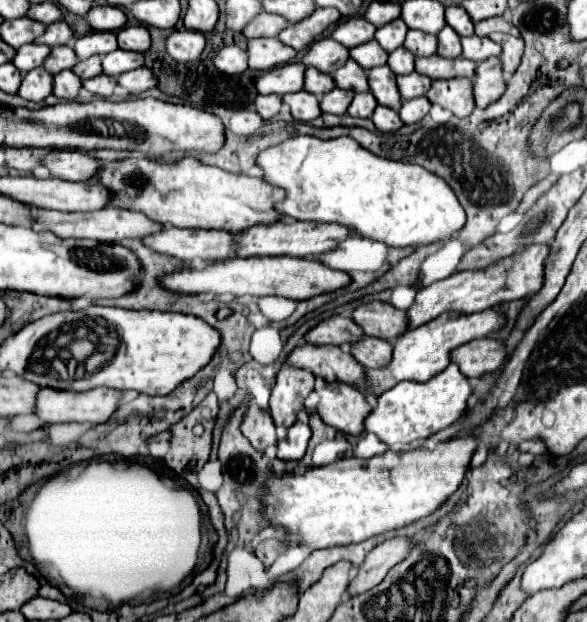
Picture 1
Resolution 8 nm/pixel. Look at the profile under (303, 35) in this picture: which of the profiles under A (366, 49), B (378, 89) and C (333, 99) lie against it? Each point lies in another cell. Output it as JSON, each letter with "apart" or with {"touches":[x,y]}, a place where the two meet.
{"A":"apart","B":"apart","C":"apart"}

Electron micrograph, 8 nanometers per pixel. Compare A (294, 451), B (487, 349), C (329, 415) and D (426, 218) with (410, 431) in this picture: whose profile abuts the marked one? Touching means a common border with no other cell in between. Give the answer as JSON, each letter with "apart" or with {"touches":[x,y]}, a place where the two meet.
{"A":"apart","B":{"touches":[459,369]},"C":{"touches":[367,416]},"D":"apart"}

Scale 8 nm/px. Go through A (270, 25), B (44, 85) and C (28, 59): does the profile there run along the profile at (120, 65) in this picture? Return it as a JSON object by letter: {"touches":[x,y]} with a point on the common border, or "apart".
{"A":"apart","B":"apart","C":"apart"}

